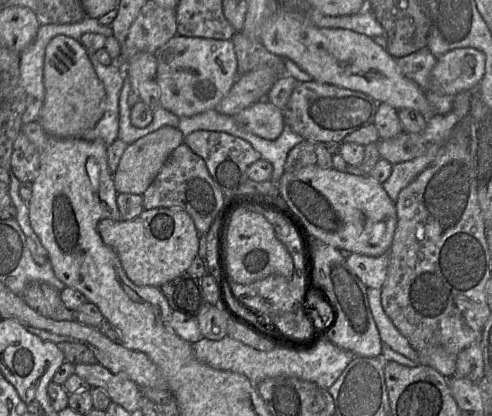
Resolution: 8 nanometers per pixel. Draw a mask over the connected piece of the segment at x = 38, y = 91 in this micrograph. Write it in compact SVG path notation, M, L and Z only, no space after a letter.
M85 17L74 24L40 25L32 44L20 52L20 83L26 93L34 97L34 102L22 115L22 124L38 121L45 97L43 81L44 56L48 43L58 35L80 40L85 33L97 33L104 37L112 35L110 26L100 25L97 19Z

